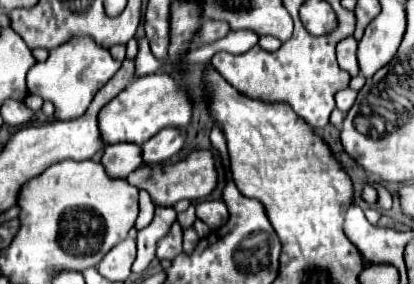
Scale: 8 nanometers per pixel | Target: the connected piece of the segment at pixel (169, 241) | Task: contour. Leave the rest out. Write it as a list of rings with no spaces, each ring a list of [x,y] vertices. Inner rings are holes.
[[[175,220],[171,230],[157,242],[157,260],[165,260],[165,258],[173,260],[175,256],[179,256],[183,252],[181,242],[183,242],[183,230]]]

